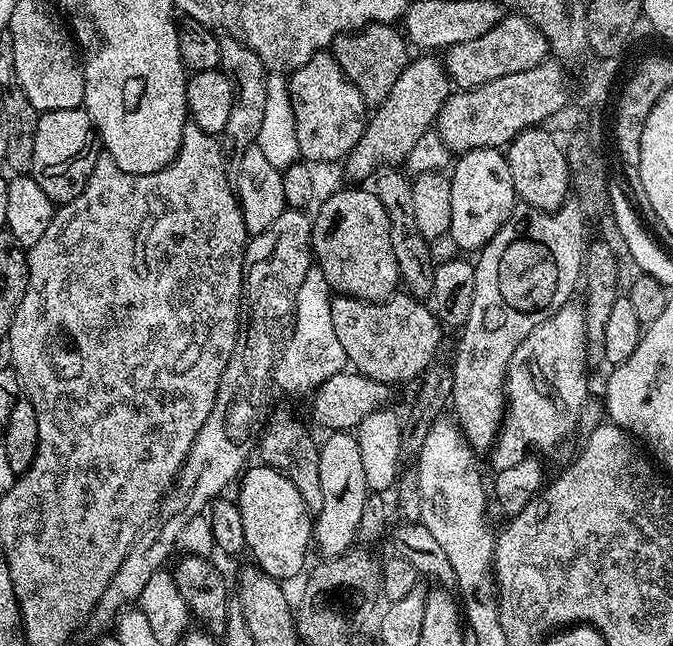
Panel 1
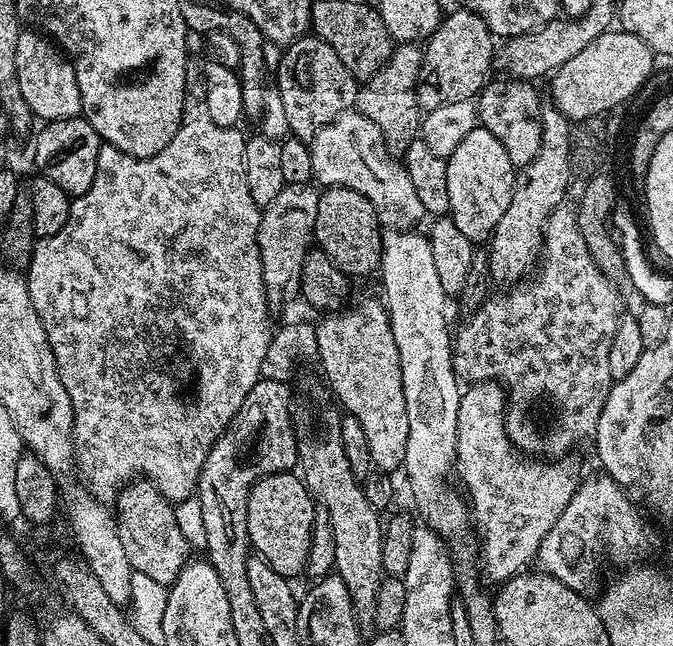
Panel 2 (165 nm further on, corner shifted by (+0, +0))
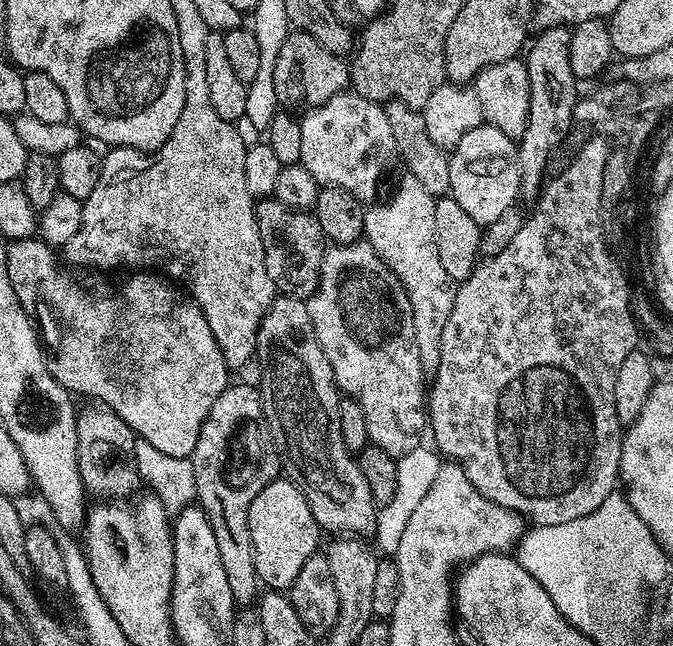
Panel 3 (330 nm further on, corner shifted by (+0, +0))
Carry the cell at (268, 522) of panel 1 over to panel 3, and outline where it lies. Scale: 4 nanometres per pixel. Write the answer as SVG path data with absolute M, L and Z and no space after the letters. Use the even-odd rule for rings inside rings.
M287 478L271 480L258 494L258 498L250 502L248 525L254 546L257 581L268 590L291 588L298 570L302 568L302 562L317 552L319 544L316 543L322 537L322 529L316 523L302 490L298 490L298 486Z

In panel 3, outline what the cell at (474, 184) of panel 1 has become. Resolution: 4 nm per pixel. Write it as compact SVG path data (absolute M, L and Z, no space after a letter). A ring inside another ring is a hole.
M482 123L474 130L470 130L470 134L466 134L462 138L462 142L458 142L456 148L451 149L448 161L450 162L450 195L458 202L458 206L462 206L462 210L466 210L466 214L470 214L470 218L474 218L474 222L486 225L494 222L500 217L504 211L517 207L518 201L521 199L520 190L520 168L516 164L517 141L506 138L506 134L502 134L502 130L498 130L494 126Z

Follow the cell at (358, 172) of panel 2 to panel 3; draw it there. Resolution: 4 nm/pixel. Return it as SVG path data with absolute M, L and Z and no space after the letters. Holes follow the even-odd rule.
M345 90L338 93L334 98L330 98L322 106L317 108L309 108L299 117L302 126L302 154L300 155L300 163L304 165L306 170L310 170L310 174L321 186L338 186L342 190L350 190L350 194L354 194L354 198L358 198L361 202L372 202L377 199L376 191L380 188L380 179L384 176L384 171L388 168L388 163L394 160L396 143L394 142L394 134L390 134L390 121L386 119L383 107L377 101L367 100L366 97L358 95L358 93Z

